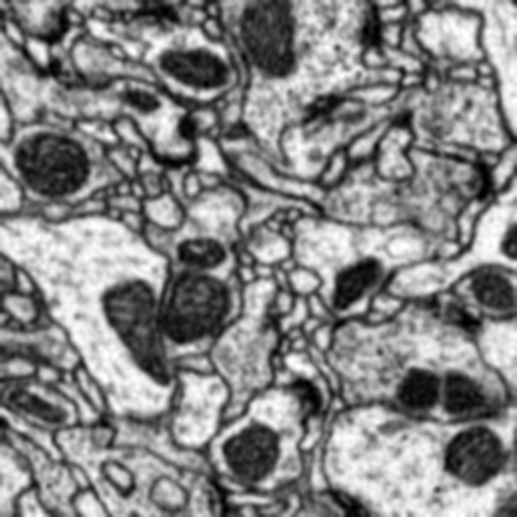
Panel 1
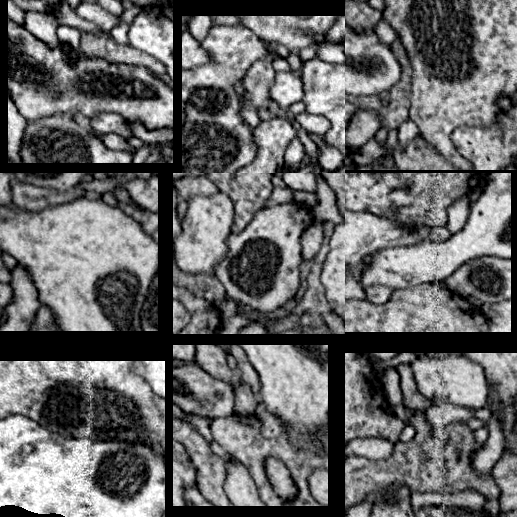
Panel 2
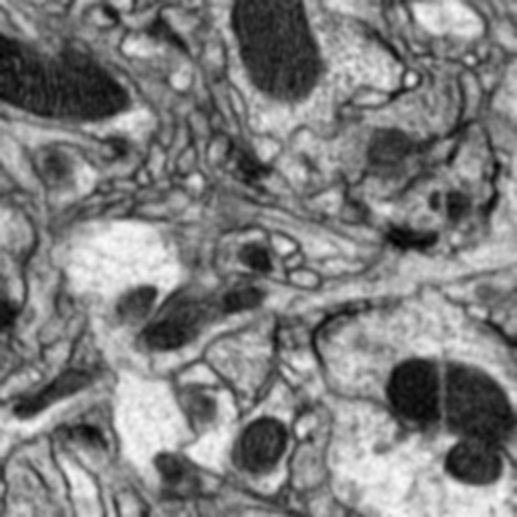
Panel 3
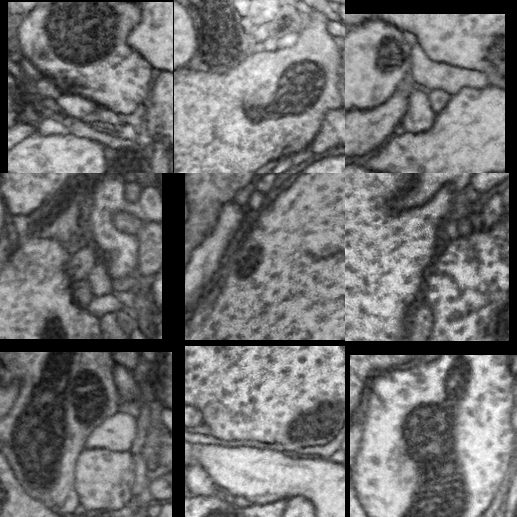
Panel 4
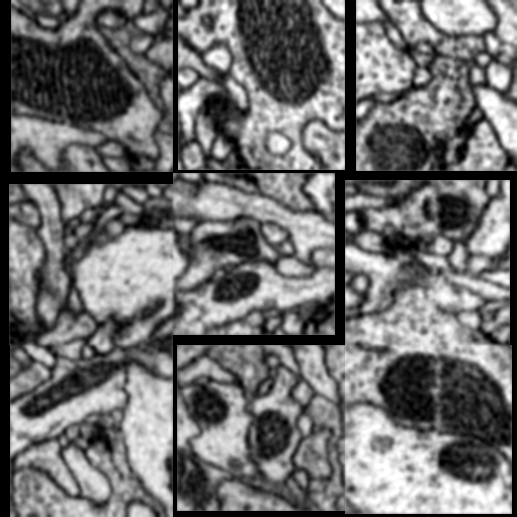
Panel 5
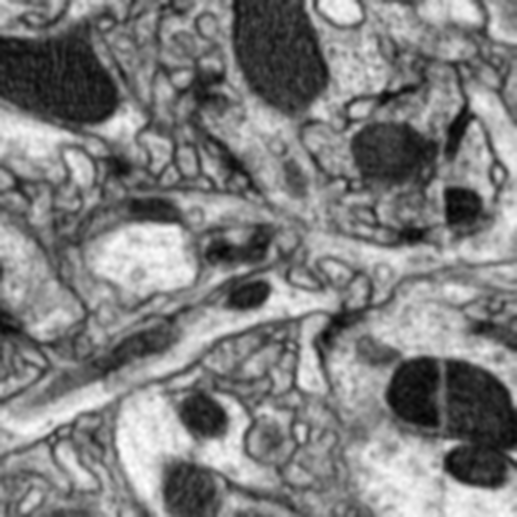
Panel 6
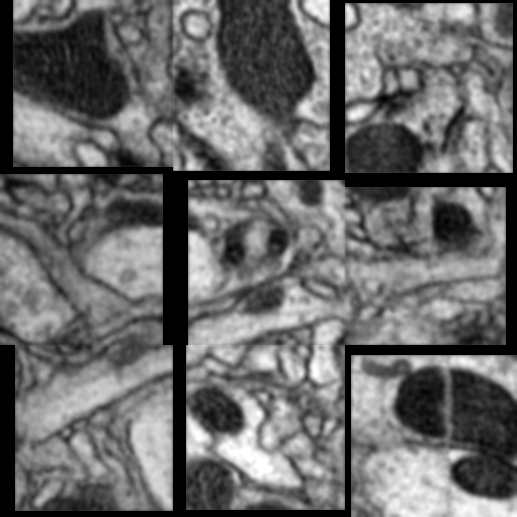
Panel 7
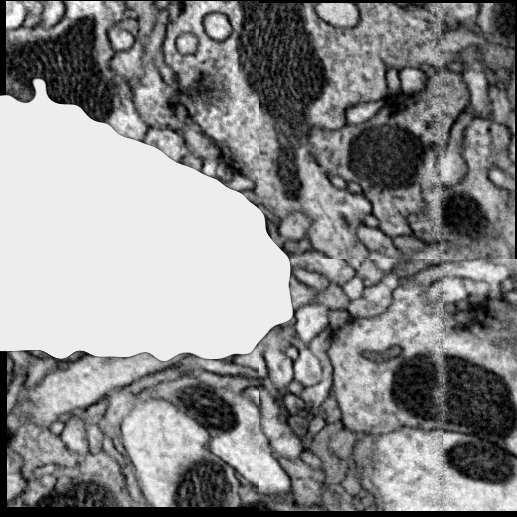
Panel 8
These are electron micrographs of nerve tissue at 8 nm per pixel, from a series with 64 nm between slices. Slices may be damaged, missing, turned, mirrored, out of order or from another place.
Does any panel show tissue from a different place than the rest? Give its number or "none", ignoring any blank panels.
4

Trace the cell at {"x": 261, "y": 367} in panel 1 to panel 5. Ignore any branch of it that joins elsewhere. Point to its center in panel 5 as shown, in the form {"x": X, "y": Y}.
{"x": 242, "y": 352}

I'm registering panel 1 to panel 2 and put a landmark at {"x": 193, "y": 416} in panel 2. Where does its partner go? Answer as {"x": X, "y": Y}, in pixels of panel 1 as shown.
{"x": 38, "y": 427}

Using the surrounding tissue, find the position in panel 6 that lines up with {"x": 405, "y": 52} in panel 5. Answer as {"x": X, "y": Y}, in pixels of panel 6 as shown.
{"x": 395, "y": 53}

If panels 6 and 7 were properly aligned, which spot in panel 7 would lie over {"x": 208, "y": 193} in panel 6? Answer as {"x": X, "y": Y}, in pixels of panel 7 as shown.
{"x": 223, "y": 200}

